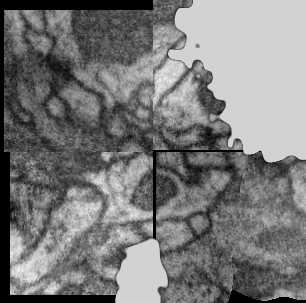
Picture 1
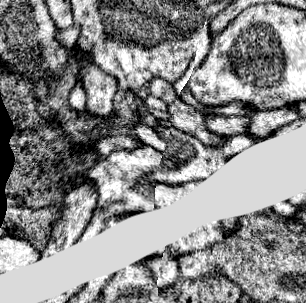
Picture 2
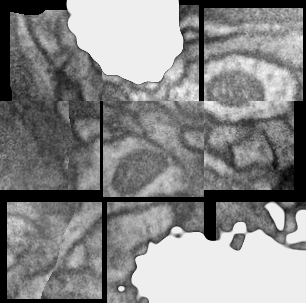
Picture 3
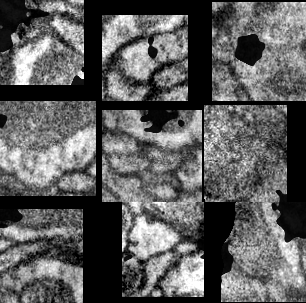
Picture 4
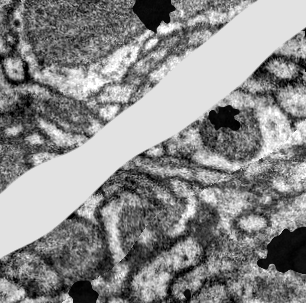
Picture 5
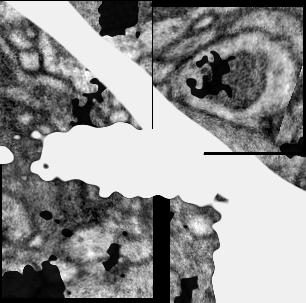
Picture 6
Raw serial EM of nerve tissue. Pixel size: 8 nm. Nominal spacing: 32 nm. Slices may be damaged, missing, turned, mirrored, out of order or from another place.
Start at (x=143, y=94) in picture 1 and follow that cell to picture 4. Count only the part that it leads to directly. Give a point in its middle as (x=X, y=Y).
(x=74, y=182)

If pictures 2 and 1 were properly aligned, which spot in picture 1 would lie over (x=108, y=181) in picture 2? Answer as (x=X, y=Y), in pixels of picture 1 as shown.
(x=111, y=194)

